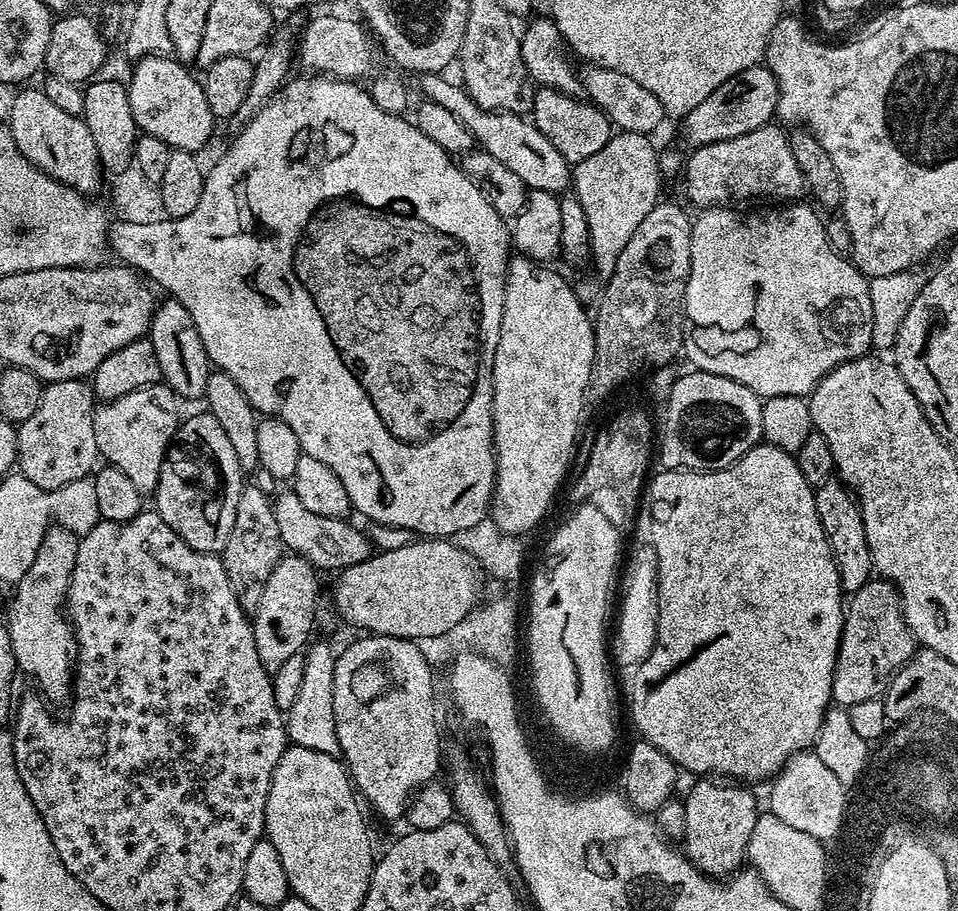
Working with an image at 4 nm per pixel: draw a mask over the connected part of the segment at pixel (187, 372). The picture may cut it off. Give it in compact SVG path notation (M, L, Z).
M164 298L156 305L156 313L152 315L150 339L154 346L154 355L158 358L160 375L181 401L197 400L203 397L214 365L208 359L206 346L202 346L202 338L198 338L198 326L194 326L194 318L190 318L190 310L182 306L182 302Z

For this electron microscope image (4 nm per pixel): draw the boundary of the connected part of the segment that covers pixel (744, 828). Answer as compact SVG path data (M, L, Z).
M700 778L695 783L688 796L683 797L686 834L682 841L682 851L689 862L705 876L731 877L741 871L748 855L750 834L754 834L754 822L758 815L756 796L748 789L751 787L736 782Z

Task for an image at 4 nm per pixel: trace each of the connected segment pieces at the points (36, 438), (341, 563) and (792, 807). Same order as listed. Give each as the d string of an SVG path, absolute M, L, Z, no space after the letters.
M59 380L48 384L42 394L42 402L38 402L38 410L34 410L34 414L16 428L19 475L30 478L34 486L45 488L48 492L55 492L78 478L88 476L97 467L98 461L92 417L97 407L91 383Z
M291 490L277 491L272 509L274 519L278 521L278 534L285 549L289 553L306 557L317 570L323 568L343 570L373 555L374 547L372 548L371 542L352 525L352 522L338 518L322 518L311 510L306 510L306 506L298 502L298 494Z
M814 752L795 754L787 761L783 770L777 773L770 787L772 787L769 808L771 815L794 830L809 833L823 841L835 833L847 815L847 787L823 765L822 760Z

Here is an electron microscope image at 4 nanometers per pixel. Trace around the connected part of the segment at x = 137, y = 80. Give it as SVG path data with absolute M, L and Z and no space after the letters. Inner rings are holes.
M171 55L163 56L141 56L135 61L136 69L132 72L132 77L126 80L128 97L130 98L130 110L134 110L134 122L137 129L143 135L162 138L168 147L178 152L191 152L200 154L200 151L208 144L208 139L212 136L212 124L214 117L210 106L206 102L203 83L196 80L187 72L185 65Z

